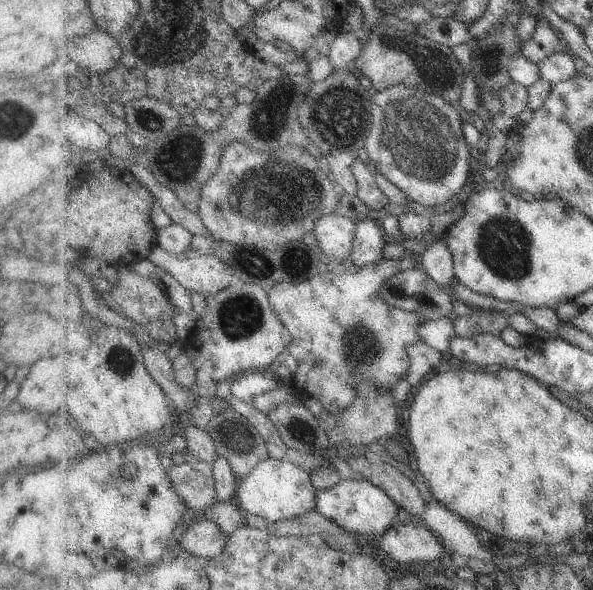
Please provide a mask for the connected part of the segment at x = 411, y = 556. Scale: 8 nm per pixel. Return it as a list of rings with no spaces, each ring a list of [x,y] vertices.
[[[418,518],[412,523],[399,523],[381,540],[381,550],[398,562],[440,562],[446,546],[438,532]]]

